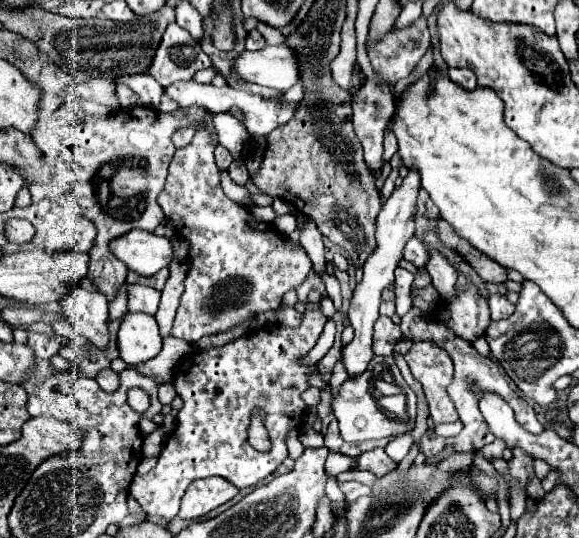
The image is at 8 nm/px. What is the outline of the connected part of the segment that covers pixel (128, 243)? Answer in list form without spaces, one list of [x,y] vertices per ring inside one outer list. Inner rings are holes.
[[[139,228],[127,232],[127,236],[119,236],[119,240],[111,240],[111,252],[141,276],[153,276],[171,264],[169,240]]]

